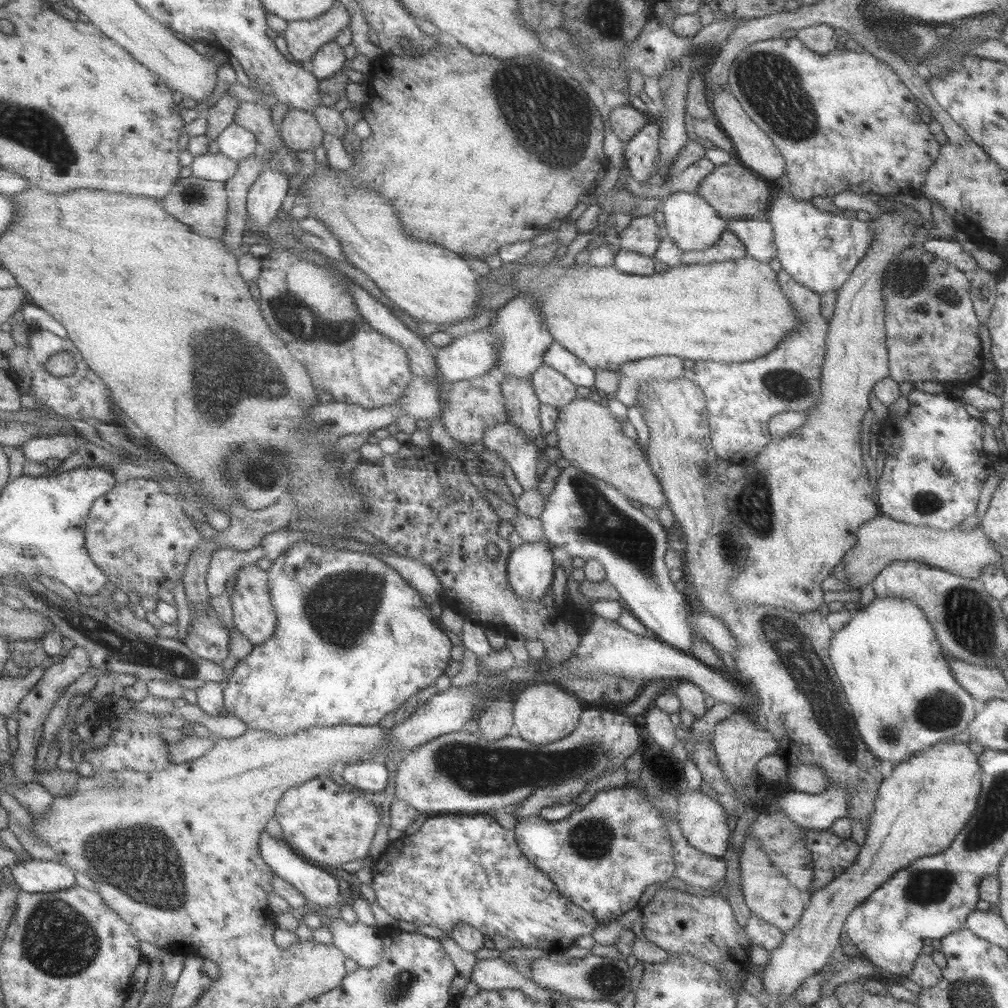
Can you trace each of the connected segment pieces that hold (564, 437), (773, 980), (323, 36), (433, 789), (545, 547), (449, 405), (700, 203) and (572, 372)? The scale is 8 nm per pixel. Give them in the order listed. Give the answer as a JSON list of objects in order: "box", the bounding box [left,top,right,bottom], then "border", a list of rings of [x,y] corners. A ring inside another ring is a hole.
[{"box":[559,397,667,510],"border":[[[578,397],[572,404],[559,410],[559,449],[571,465],[589,472],[600,480],[608,481],[632,497],[632,500],[638,500],[643,505],[658,510],[667,504],[666,495],[655,471],[651,468],[650,460],[646,460],[646,454],[640,450],[640,446],[636,446],[636,442],[622,432],[622,422],[618,422],[608,408],[594,402],[592,398]]]},{"box":[761,739,983,999],"border":[[[948,739],[894,765],[892,774],[882,781],[878,789],[874,801],[875,809],[867,829],[867,839],[861,846],[856,863],[828,883],[826,887],[809,896],[799,923],[784,936],[781,946],[770,953],[769,962],[761,976],[763,988],[768,994],[782,999],[796,992],[796,989],[807,978],[821,971],[829,963],[830,958],[840,951],[839,940],[846,919],[868,896],[872,895],[872,892],[892,878],[898,870],[910,865],[912,860],[937,855],[944,849],[950,848],[952,841],[966,826],[966,822],[972,818],[978,806],[983,775],[978,757],[972,752],[969,743]]]},{"box":[282,3,352,65],"border":[[[338,3],[326,14],[318,19],[309,21],[290,21],[289,30],[282,32],[284,38],[288,41],[292,56],[298,63],[311,65],[318,53],[326,44],[336,41],[341,36],[341,32],[352,22],[352,13],[343,3]]]},{"box":[395,708,640,816],"border":[[[588,708],[583,712],[579,727],[572,736],[546,746],[534,744],[518,733],[493,741],[481,733],[474,734],[466,730],[453,732],[423,744],[402,761],[401,767],[395,772],[396,796],[430,816],[449,813],[494,814],[503,811],[506,806],[520,805],[540,789],[567,784],[568,779],[583,778],[586,782],[594,782],[598,777],[620,768],[636,752],[638,744],[640,732],[633,717],[600,708]]]},{"box":[509,541,556,600],"border":[[[549,541],[525,542],[512,553],[509,579],[524,600],[542,600],[556,578],[556,560]]]},{"box":[441,373,512,445],"border":[[[488,373],[452,384],[448,399],[441,409],[444,416],[442,424],[464,445],[484,443],[488,428],[498,426],[502,422],[510,423],[512,420],[508,415],[508,398],[504,397],[503,380],[498,373]]]},{"box":[664,192,727,251],"border":[[[676,192],[668,195],[664,204],[664,218],[666,224],[664,233],[670,235],[672,240],[678,245],[678,248],[681,248],[683,251],[699,251],[710,248],[720,238],[722,232],[727,229],[727,222],[724,218],[698,193]]]},{"box":[545,341,596,389],"border":[[[556,341],[545,356],[545,363],[559,369],[576,385],[594,389],[596,378],[592,367],[578,354]]]}]

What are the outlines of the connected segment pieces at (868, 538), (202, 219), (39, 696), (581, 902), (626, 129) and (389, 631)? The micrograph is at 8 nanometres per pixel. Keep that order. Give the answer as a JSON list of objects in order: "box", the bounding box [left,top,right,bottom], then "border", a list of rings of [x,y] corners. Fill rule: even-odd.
[{"box":[829,515,1003,589],"border":[[[885,515],[864,522],[857,533],[856,544],[843,556],[841,563],[831,570],[829,574],[832,578],[837,578],[841,582],[845,582],[851,588],[862,589],[869,582],[872,582],[881,570],[884,570],[889,564],[898,560],[916,561],[919,563],[929,564],[931,567],[944,569],[946,572],[958,576],[970,578],[979,578],[980,571],[988,565],[1003,564],[1003,556],[993,546],[983,528],[974,529],[968,533],[954,529],[952,531],[938,531],[932,527],[916,527],[914,525],[897,522]]]},{"box":[162,174,231,239],"border":[[[194,174],[187,178],[180,177],[170,196],[162,201],[172,216],[184,221],[184,224],[191,225],[194,232],[215,239],[223,238],[227,234],[231,201],[226,182],[206,180]]]},{"box":[13,646,92,784],"border":[[[76,646],[65,657],[63,662],[50,666],[47,670],[47,675],[44,676],[42,682],[30,691],[30,694],[24,698],[19,706],[20,729],[18,732],[20,745],[18,750],[14,752],[15,760],[13,762],[15,768],[15,779],[21,784],[36,782],[38,780],[37,762],[39,757],[39,748],[43,743],[45,736],[45,724],[48,717],[51,715],[53,708],[57,702],[67,692],[69,686],[84,674],[87,674],[92,669],[92,657],[90,651],[83,646]]]},{"box":[516,784,675,920],"border":[[[632,784],[603,789],[567,819],[551,821],[541,815],[524,817],[520,818],[516,829],[519,843],[532,862],[559,884],[564,896],[572,898],[572,901],[599,920],[611,920],[625,914],[630,908],[634,909],[640,894],[650,884],[663,885],[675,874],[673,840],[665,818],[644,789]]]},{"box":[609,105,653,143],"border":[[[622,105],[612,109],[609,121],[616,136],[627,143],[653,117],[630,105]]]},{"box":[225,538,456,736],"border":[[[304,538],[292,546],[289,551],[281,554],[269,572],[275,607],[279,612],[279,630],[267,643],[257,645],[247,660],[237,664],[225,688],[227,713],[237,714],[248,723],[251,729],[268,730],[282,736],[290,736],[313,726],[378,725],[391,712],[398,711],[412,696],[425,688],[434,686],[438,682],[438,678],[447,675],[447,671],[451,668],[451,664],[454,662],[452,650],[456,644],[452,642],[448,632],[444,632],[442,621],[424,602],[422,592],[414,588],[403,577],[403,574],[388,564],[382,556],[365,552],[352,552],[352,550],[347,549],[332,550],[326,545],[314,544],[314,542]]]}]

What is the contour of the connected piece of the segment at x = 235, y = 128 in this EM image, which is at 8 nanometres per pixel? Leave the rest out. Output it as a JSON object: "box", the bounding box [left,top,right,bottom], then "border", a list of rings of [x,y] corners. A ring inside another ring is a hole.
{"box":[218,123,262,161],"border":[[[238,123],[229,126],[220,135],[218,142],[221,152],[237,161],[243,161],[255,155],[262,147],[258,135]]]}

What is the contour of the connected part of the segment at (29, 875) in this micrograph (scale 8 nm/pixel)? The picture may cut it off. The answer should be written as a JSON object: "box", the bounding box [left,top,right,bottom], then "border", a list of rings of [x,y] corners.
{"box":[12,859,79,893],"border":[[[35,859],[24,864],[18,863],[12,870],[15,881],[22,891],[30,893],[70,890],[79,884],[76,878],[77,872],[59,861]]]}

